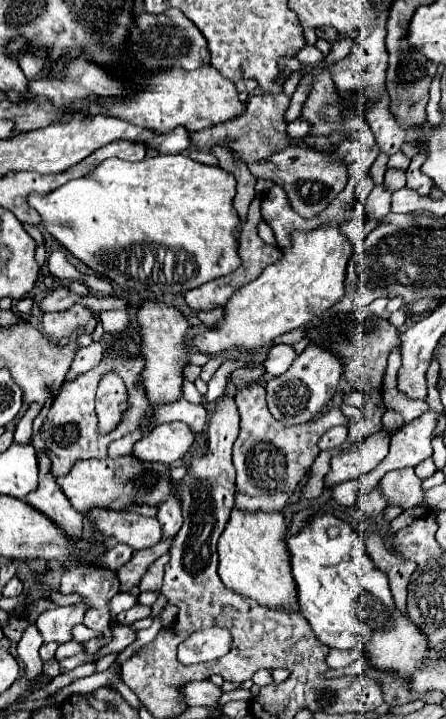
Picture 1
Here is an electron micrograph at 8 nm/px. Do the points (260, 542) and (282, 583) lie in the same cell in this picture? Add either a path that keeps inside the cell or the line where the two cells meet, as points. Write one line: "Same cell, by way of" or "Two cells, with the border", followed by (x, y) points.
Same cell, by way of (267, 567)

